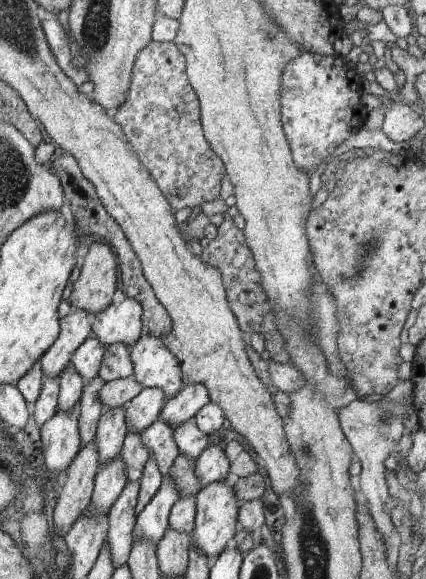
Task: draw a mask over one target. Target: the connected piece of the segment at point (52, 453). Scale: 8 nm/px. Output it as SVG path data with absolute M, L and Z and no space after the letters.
M79 405L72 411L62 413L60 409L40 426L43 443L44 465L50 477L56 481L56 476L68 469L74 455L78 453L81 439L78 427Z

